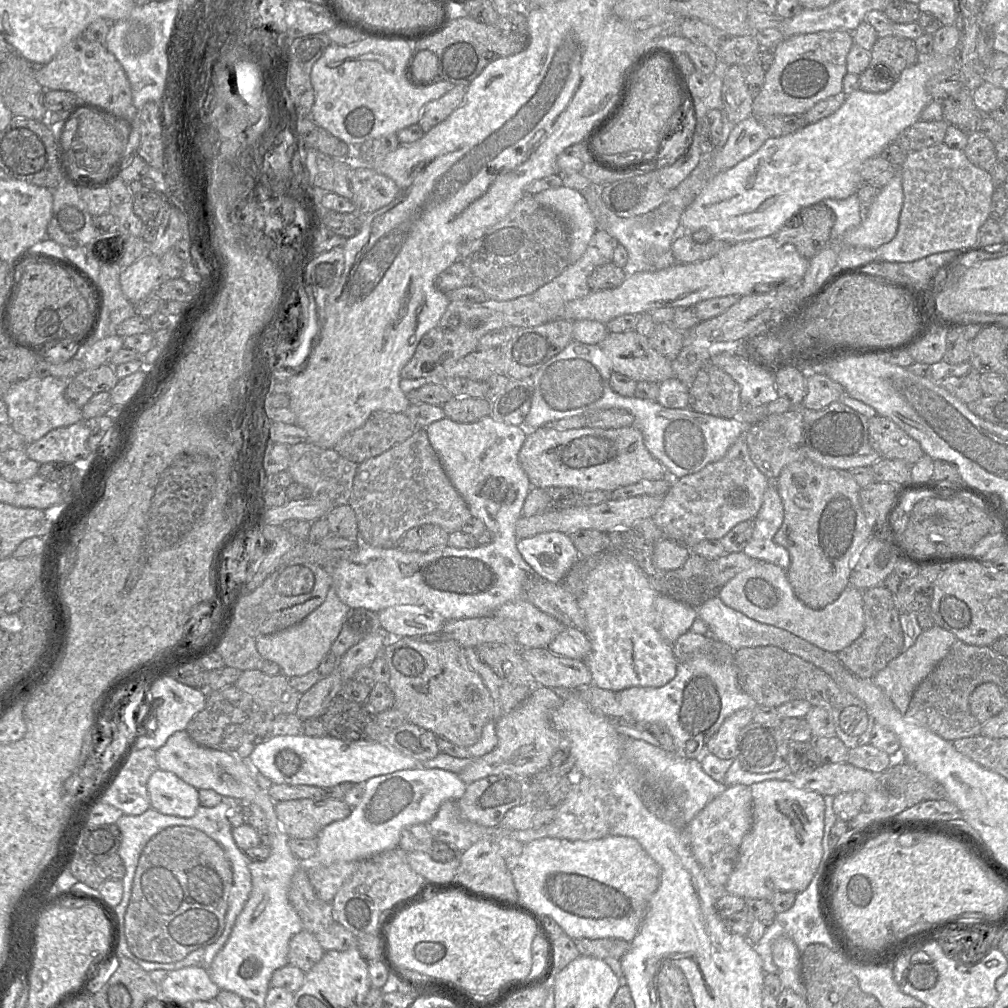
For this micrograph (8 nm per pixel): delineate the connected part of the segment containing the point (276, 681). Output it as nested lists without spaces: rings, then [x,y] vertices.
[[[259,669],[245,670],[234,683],[234,686],[248,693],[254,702],[254,709],[273,716],[295,713],[301,694],[289,684],[289,678],[281,673],[270,676]]]

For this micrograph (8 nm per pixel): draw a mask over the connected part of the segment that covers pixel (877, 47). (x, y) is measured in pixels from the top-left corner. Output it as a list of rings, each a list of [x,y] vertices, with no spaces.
[[[893,34],[879,35],[870,50],[870,66],[881,65],[891,72],[891,79],[897,80],[901,72],[919,60],[914,40]]]

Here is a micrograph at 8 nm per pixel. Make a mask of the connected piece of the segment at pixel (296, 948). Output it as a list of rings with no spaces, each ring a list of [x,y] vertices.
[[[303,929],[289,942],[288,964],[306,973],[322,959],[324,953],[315,935]]]

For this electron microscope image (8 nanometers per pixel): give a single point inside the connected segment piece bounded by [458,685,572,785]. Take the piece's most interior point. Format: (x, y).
(527, 740)

